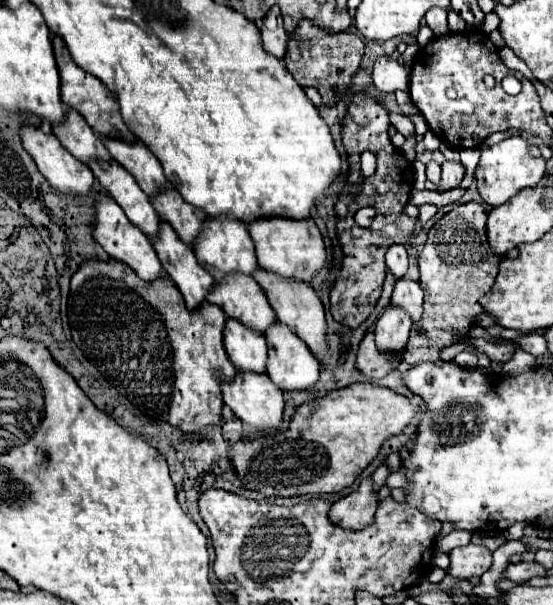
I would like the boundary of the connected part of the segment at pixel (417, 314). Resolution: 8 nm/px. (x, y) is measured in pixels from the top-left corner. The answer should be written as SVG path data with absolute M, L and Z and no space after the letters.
M397 278L395 280L395 290L391 296L391 302L395 306L403 306L409 316L413 318L413 322L417 318L421 318L421 304L423 304L423 290L419 286L419 282L413 282L409 278Z

